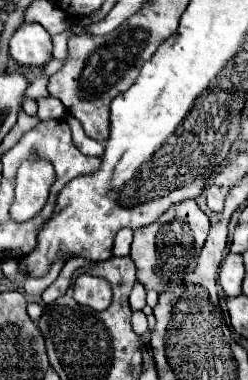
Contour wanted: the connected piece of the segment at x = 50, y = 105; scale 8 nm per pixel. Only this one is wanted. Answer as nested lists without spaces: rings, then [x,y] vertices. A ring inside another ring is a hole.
[[[39,98],[37,104],[39,104],[37,116],[41,118],[41,121],[47,121],[49,118],[63,118],[67,112],[63,102],[59,102],[57,98]]]

